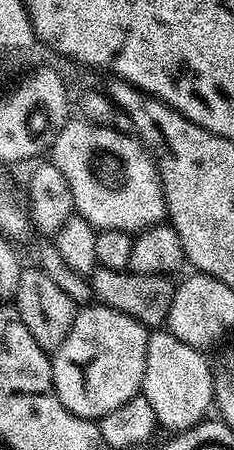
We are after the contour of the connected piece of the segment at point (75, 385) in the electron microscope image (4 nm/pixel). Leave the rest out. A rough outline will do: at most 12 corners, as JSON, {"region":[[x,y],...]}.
{"region":[[83,305],[52,354],[64,408],[97,420],[142,388],[147,327]]}

